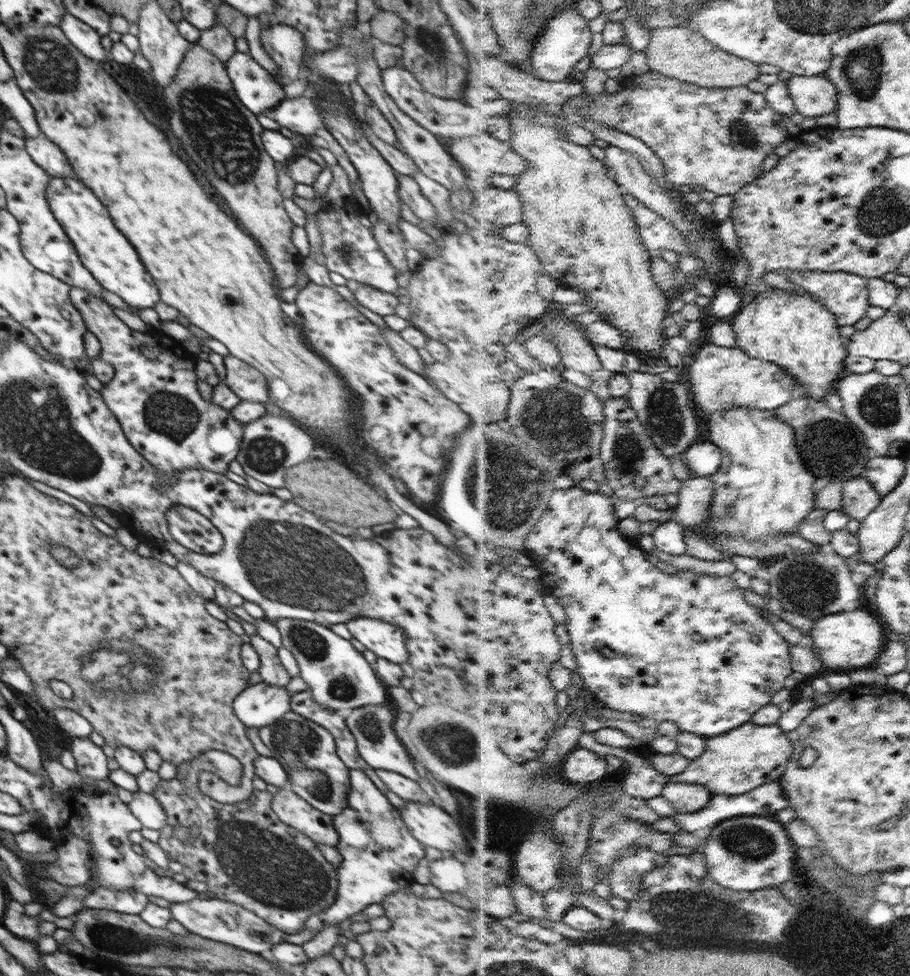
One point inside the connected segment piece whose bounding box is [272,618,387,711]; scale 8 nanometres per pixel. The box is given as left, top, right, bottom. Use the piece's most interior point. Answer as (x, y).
(338, 677)

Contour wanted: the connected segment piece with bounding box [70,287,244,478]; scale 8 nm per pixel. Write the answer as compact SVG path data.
M71 287L70 298L72 305L80 311L87 329L100 341L101 351L97 358L114 367L114 378L103 385L101 395L121 423L121 429L130 444L151 462L157 474L162 474L161 478L173 478L185 468L204 469L224 475L229 470L229 464L238 456L244 426L229 410L202 398L197 385L195 355L188 353L181 341L174 340L160 329L136 332L128 328L113 313L112 306L81 288Z

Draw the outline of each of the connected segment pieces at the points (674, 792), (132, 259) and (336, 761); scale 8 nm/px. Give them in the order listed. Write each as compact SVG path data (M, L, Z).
M670 782L663 794L680 813L695 813L712 802L713 792L706 785Z
M70 176L51 177L45 195L50 210L73 242L79 259L92 276L106 290L118 295L128 306L137 309L154 308L154 305L160 301L160 296L152 276L146 272L134 246L112 224L112 218L108 216L106 206L100 204L100 200L94 196L94 193L90 192L80 179Z
M290 710L274 725L260 728L259 735L287 770L288 787L292 791L316 810L332 817L344 810L350 791L350 769L338 756L335 738L323 726Z

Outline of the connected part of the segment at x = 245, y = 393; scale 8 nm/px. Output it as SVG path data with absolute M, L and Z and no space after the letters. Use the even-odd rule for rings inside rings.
M232 355L223 358L226 368L226 386L235 392L241 400L265 403L269 400L269 388L266 388L264 375Z

